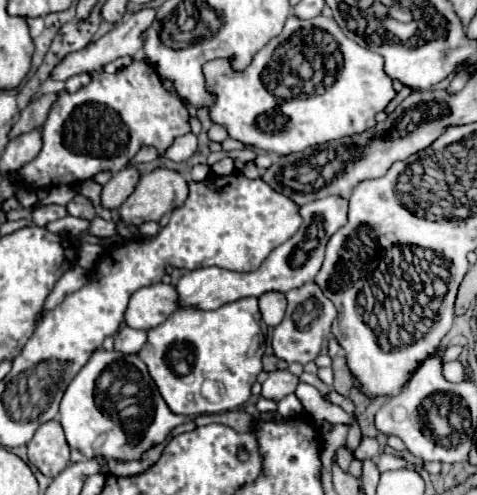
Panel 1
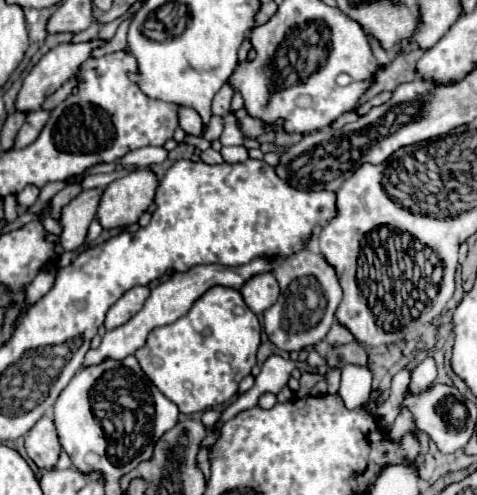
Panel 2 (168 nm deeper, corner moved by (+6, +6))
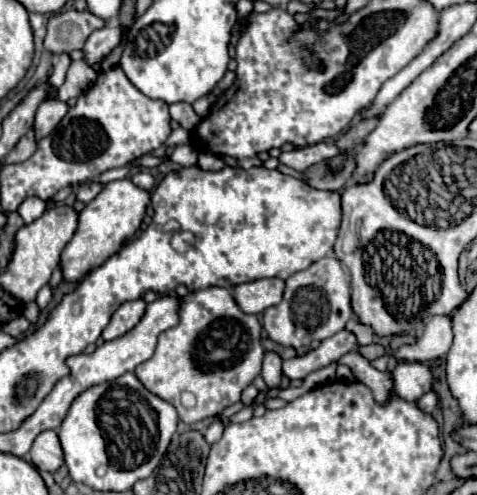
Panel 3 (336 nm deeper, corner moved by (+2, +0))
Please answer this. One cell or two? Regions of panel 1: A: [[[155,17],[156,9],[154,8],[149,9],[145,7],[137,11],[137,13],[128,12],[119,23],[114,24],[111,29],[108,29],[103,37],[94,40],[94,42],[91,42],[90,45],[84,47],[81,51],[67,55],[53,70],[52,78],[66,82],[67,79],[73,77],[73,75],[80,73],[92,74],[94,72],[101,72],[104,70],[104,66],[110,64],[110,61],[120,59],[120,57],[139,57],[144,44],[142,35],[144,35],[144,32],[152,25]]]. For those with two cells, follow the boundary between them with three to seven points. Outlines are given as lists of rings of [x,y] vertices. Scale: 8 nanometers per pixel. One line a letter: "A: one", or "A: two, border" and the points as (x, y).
A: one

